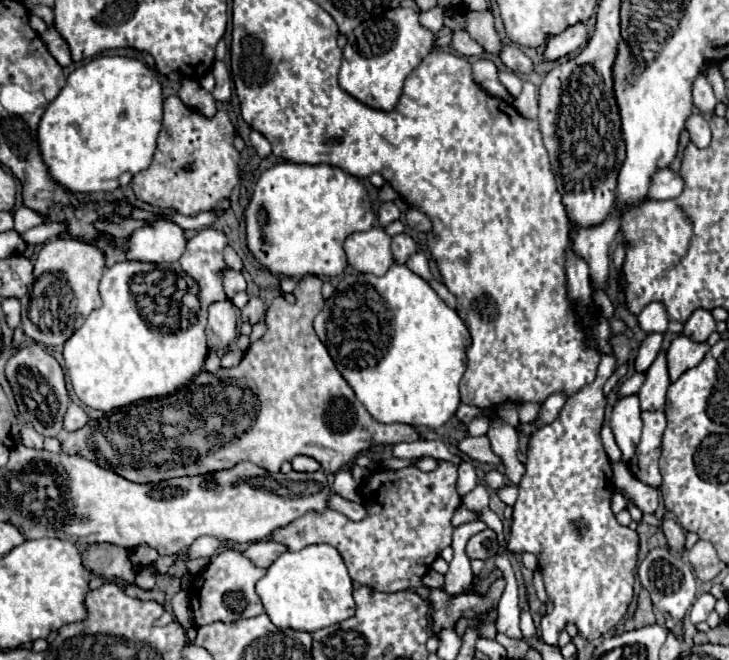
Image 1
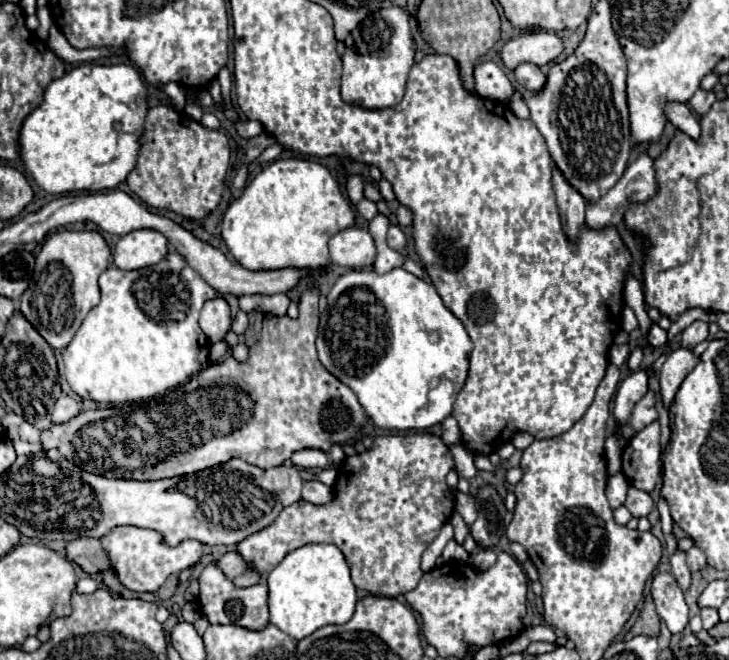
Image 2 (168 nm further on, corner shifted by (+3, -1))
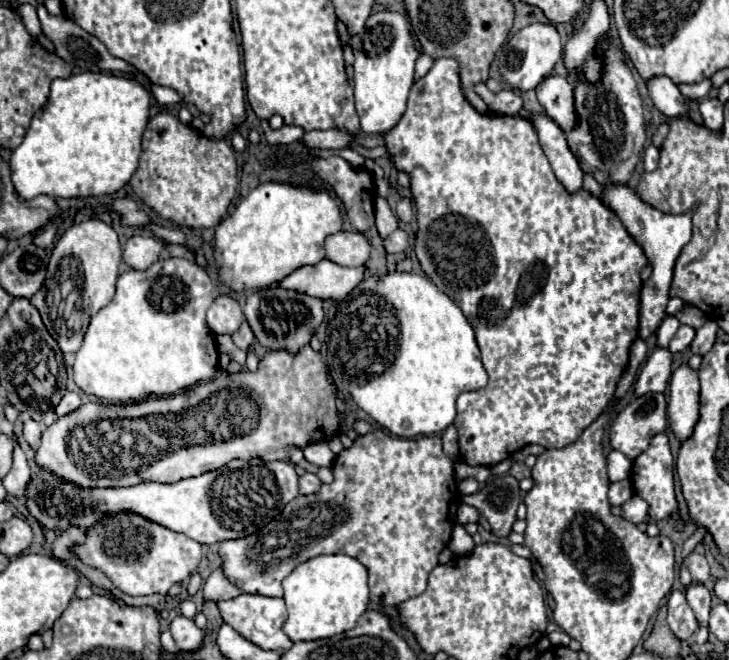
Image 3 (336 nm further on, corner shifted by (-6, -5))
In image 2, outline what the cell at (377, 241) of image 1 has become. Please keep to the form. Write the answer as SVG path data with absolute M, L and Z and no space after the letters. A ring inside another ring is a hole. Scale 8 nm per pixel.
M349 227L329 239L331 261L347 269L365 269L375 263L375 241L367 229Z

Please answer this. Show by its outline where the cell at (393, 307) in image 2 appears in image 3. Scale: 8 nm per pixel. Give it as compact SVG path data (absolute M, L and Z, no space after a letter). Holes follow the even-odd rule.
M396 271L366 277L348 297L338 301L336 323L328 341L328 365L336 383L350 393L362 411L398 437L444 431L456 417L456 397L462 391L474 391L488 383L470 323L460 307L426 275Z

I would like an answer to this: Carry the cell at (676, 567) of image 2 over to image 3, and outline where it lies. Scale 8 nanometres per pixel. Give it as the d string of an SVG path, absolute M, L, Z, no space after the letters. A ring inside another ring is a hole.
M692 583L686 589L686 599L692 611L696 613L696 619L700 627L708 627L708 615L710 615L710 591L704 585Z

